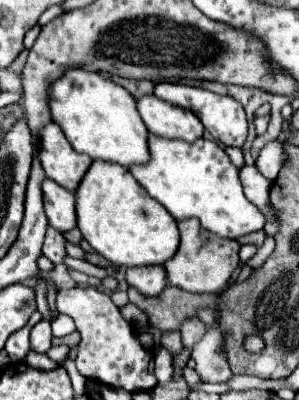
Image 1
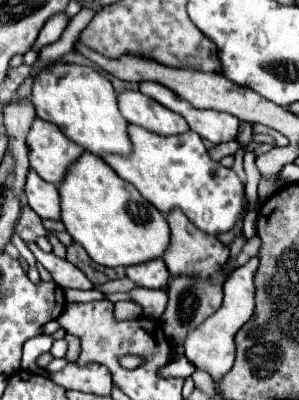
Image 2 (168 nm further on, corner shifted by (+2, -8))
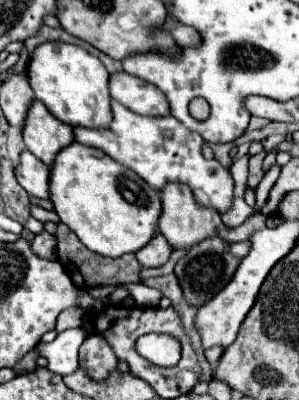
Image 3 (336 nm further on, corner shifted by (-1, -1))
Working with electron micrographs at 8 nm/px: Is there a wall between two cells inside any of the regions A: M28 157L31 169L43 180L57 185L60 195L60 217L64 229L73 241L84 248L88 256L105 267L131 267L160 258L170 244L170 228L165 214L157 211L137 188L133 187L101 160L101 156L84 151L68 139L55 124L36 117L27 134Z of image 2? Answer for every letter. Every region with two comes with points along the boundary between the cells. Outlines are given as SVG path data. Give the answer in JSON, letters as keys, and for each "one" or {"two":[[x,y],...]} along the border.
{"A":{"two":[[84,152],[67,167],[57,185]]}}

